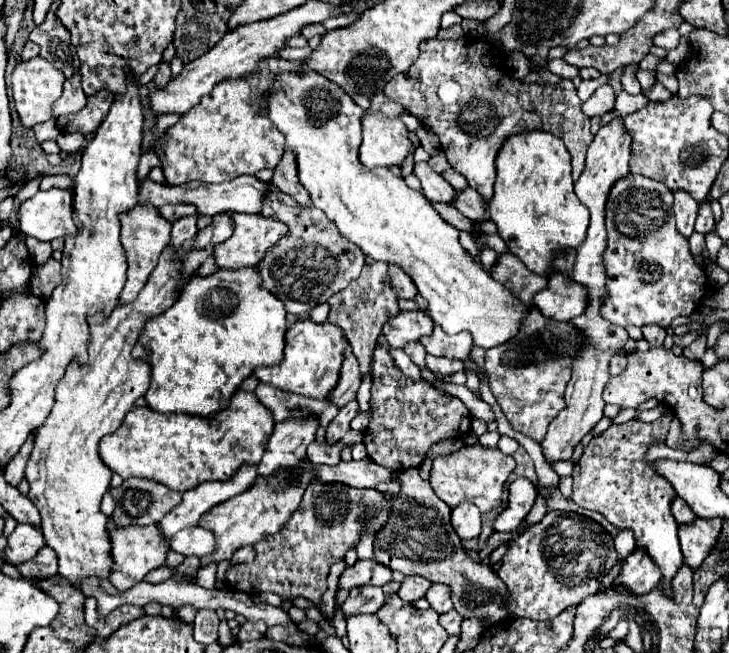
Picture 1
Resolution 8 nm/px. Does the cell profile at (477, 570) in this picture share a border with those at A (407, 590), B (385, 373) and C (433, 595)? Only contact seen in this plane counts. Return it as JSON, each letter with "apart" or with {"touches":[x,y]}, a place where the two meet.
{"A":{"touches":[421,576]},"B":{"touches":[407,469]},"C":{"touches":[449,591]}}

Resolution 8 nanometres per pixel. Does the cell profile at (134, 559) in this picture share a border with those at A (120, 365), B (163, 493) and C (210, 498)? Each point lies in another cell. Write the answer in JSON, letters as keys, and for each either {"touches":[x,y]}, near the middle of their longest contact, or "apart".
{"A":{"touches":[109,552]},"B":{"touches":[134,526]},"C":{"touches":[161,535]}}

